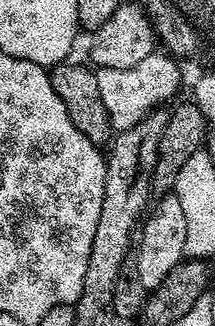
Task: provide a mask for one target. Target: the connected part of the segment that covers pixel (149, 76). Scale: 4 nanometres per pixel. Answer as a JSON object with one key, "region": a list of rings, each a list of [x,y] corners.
{"region":[[[155,52],[147,60],[139,60],[135,68],[100,68],[96,71],[103,105],[107,108],[114,131],[135,128],[152,110],[164,107],[168,98],[177,94],[181,86],[181,70],[165,52]]]}

